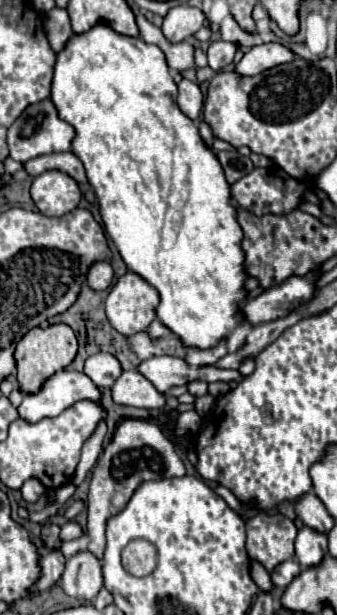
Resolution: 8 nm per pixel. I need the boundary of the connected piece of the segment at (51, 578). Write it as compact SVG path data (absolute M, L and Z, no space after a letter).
M55 550L55 552L47 552L47 554L41 554L39 556L39 568L41 568L41 576L39 576L39 582L35 582L35 586L31 586L31 594L33 592L47 592L55 580L63 574L63 568L65 568L65 556Z

